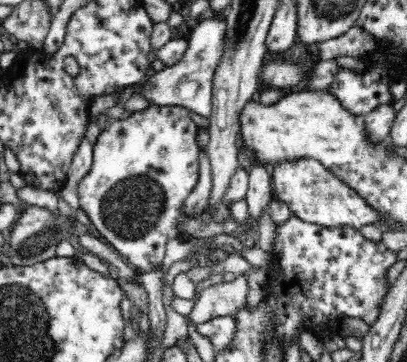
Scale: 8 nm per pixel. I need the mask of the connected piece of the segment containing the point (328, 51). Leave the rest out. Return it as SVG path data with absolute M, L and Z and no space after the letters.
M357 25L352 26L346 34L318 44L319 61L328 61L340 56L367 58L377 49L372 36Z

